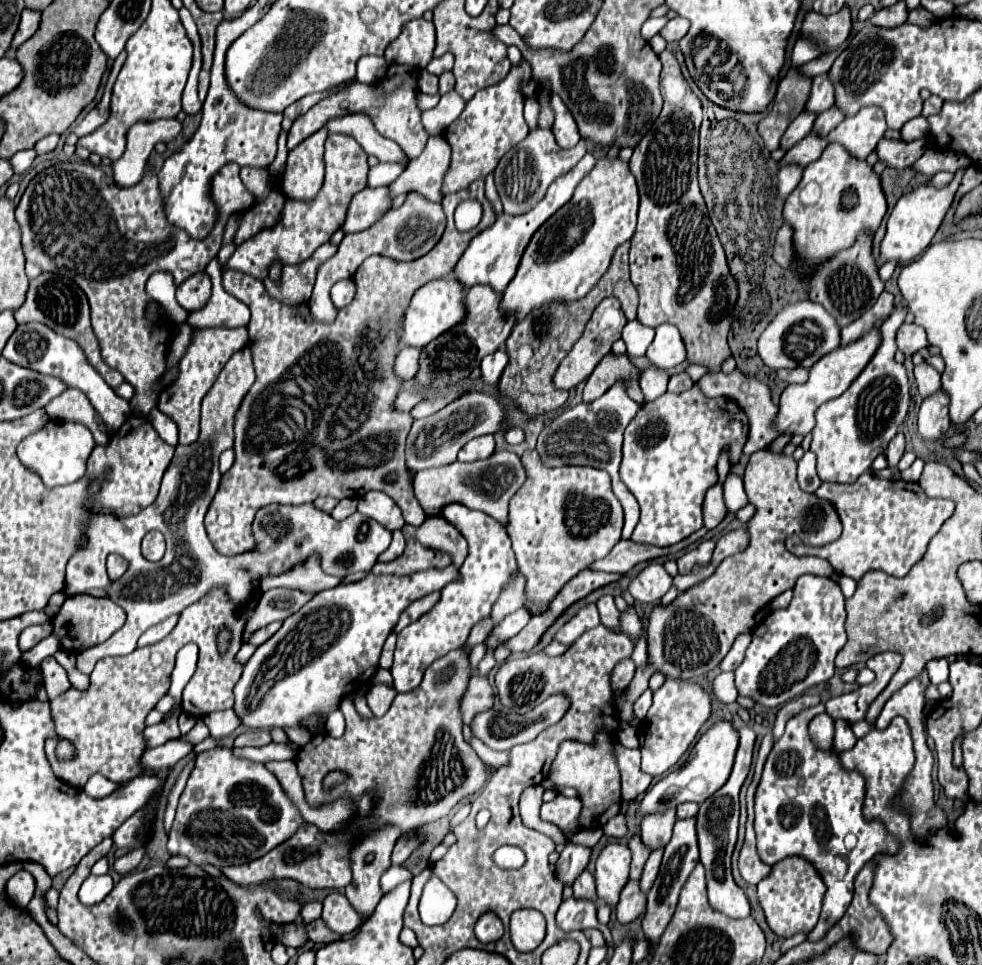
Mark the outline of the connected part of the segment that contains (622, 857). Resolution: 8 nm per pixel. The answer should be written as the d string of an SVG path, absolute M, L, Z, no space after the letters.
M620 842L608 844L596 860L594 878L596 878L598 898L610 906L616 906L620 890L628 882L628 870L630 870L628 846Z

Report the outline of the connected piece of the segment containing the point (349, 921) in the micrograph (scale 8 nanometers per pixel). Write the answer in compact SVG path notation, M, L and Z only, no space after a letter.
M332 892L324 898L322 920L336 934L354 932L364 922L360 914L356 914L356 910L350 906L348 898L340 892Z

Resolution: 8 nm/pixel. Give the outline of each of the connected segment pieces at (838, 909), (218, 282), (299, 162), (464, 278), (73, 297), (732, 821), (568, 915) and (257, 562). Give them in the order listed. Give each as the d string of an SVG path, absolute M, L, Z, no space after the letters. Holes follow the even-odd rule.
M820 702L818 706L802 710L798 716L788 720L784 736L774 744L774 748L766 760L762 780L760 780L758 790L756 790L756 806L754 806L756 808L754 830L756 830L756 844L758 844L760 860L764 860L764 864L772 866L780 858L800 854L800 856L808 858L816 866L816 870L820 870L820 874L824 878L824 884L828 890L824 896L820 920L812 928L812 932L808 934L810 942L822 940L826 936L826 932L842 918L848 904L852 902L854 878L864 868L864 864L880 850L896 850L896 838L888 838L888 834L884 834L884 826L880 826L880 822L868 822L862 816L862 802L864 802L864 778L862 778L862 774L842 770L842 766L836 758L838 752L848 750L856 744L856 736L854 736L850 724L846 720L836 720L834 752L832 754L818 750L814 746L814 742L810 740L808 722L824 710L826 710L824 704Z
M218 258L210 260L205 272L208 272L208 276L212 278L212 298L200 312L192 312L192 316L188 318L188 324L196 326L196 328L247 326L251 317L250 310L244 302L240 302L236 296L232 296L230 292L224 290Z
M318 130L290 150L286 172L280 182L280 190L286 198L310 202L320 192L324 180L322 154L326 136L326 130Z
M586 154L582 158L582 162L576 164L576 168L572 168L564 178L558 178L546 192L544 200L534 208L530 210L528 214L524 216L508 216L508 214L500 214L496 218L496 222L486 228L484 232L480 232L477 236L474 236L466 248L466 252L462 254L462 258L458 260L458 264L454 266L452 270L452 276L464 286L464 290L472 288L474 284L486 284L490 286L494 292L502 294L504 288L508 286L508 282L514 278L516 274L516 266L520 262L520 254L524 252L524 246L528 244L528 238L540 228L540 224L544 224L556 210L560 210L574 194L576 186L580 184L580 180L594 168L596 160L592 154Z
M42 272L34 282L30 282L28 298L26 298L24 306L20 306L16 310L16 320L18 320L18 324L26 324L30 320L32 322L48 322L48 326L56 334L62 334L66 338L74 338L78 342L78 346L86 354L86 360L102 374L104 382L110 388L118 388L124 382L124 376L118 370L112 370L112 368L104 366L104 362L100 358L100 352L98 352L96 336L92 332L92 326L90 326L90 306L88 306L88 298L82 292L82 288L76 282L72 282L70 278L64 278L64 276L52 274L52 272Z
M744 726L738 730L740 734L740 746L736 752L736 762L732 768L732 774L728 778L728 782L716 792L712 794L708 800L704 800L700 804L700 812L696 816L696 828L698 828L698 844L700 844L700 862L706 868L706 884L708 884L708 902L714 910L730 916L730 918L746 918L750 916L750 904L748 898L744 894L744 890L734 882L732 878L732 870L730 870L730 856L736 844L736 834L738 834L738 794L740 794L740 786L744 784L748 770L750 770L750 762L752 762L752 748L754 748L754 740L756 734Z
M576 898L564 900L558 908L556 924L564 932L588 930L588 928L599 929L606 940L606 945L616 947L608 927L598 922L596 906L588 900L576 900Z
M252 348L238 350L222 368L214 386L206 392L200 410L200 435L198 442L190 446L176 446L174 458L164 472L160 494L154 504L130 518L112 518L106 510L100 510L86 530L86 546L68 560L66 566L66 592L80 594L86 590L102 588L108 598L126 610L126 624L96 648L88 648L76 656L76 668L90 674L94 664L104 656L130 654L138 638L158 622L180 614L186 606L194 604L212 588L222 588L234 604L240 606L244 622L248 622L256 608L250 606L252 598L258 598L260 580L264 576L278 576L290 572L294 566L304 564L310 556L320 558L320 566L326 574L344 578L342 584L358 582L354 572L370 572L378 556L390 546L390 530L378 522L352 514L342 522L336 522L330 512L338 504L336 498L318 498L314 504L300 506L264 506L258 510L252 522L252 536L256 546L246 554L222 556L214 550L204 530L204 512L208 510L216 494L222 474L219 470L220 454L234 446L234 420L236 410L250 390L254 376ZM326 512L326 514L324 514ZM296 518L296 522L292 522ZM158 530L166 536L166 554L158 562L150 562L140 552L140 542L147 532ZM104 552L116 552L128 562L128 570L122 578L110 580L104 566ZM352 574L352 576L348 576Z

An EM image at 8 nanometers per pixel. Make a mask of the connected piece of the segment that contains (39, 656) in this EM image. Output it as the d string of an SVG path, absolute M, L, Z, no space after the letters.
M48 636L48 638L44 638L42 642L38 642L32 650L28 650L28 652L22 652L22 661L28 666L35 667L41 663L46 656L50 656L50 654L54 654L54 652L58 652L58 648L60 648L60 644L58 644L58 638L54 638L54 636Z

